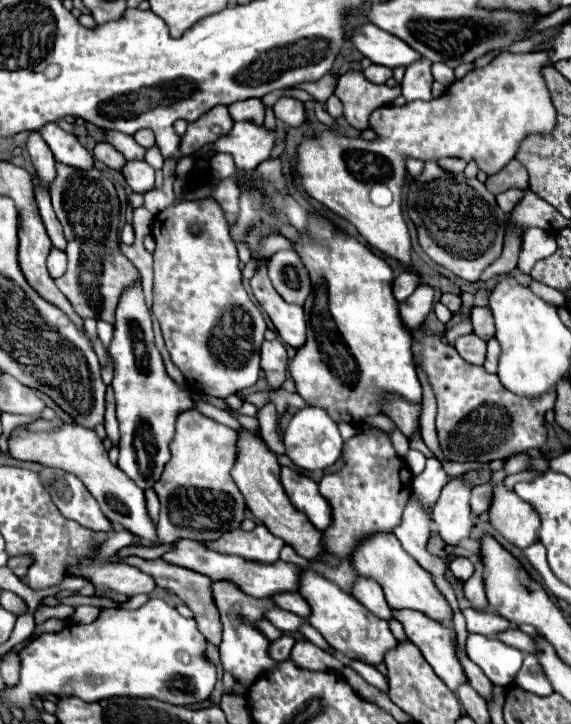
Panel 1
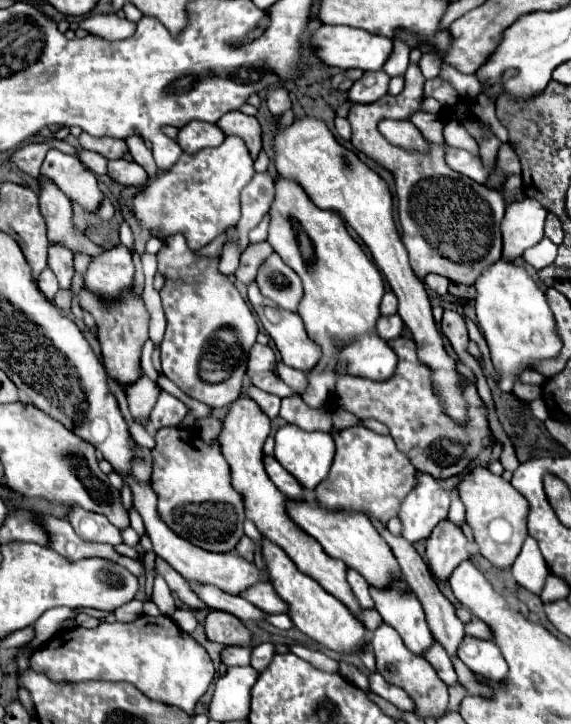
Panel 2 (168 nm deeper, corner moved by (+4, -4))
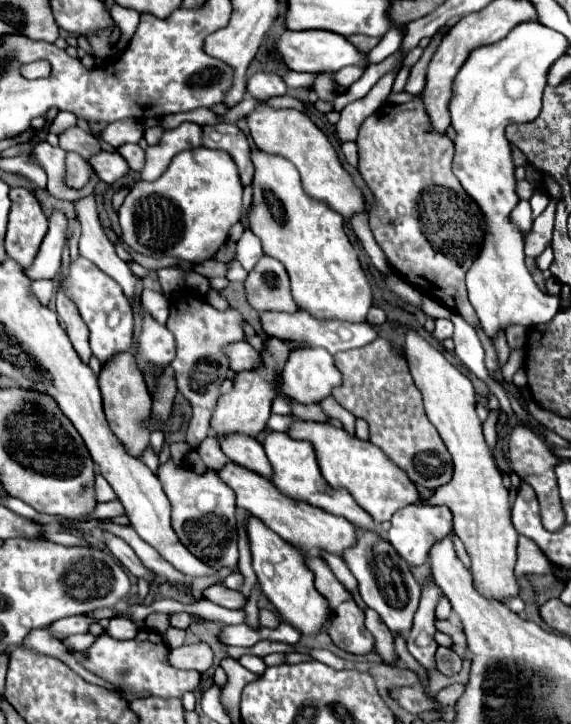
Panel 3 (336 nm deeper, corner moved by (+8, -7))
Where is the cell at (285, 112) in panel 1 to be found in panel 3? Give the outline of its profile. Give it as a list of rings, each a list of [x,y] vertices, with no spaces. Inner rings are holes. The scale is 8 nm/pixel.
[[[255,73],[249,81],[247,81],[247,91],[257,99],[257,101],[265,101],[269,97],[279,97],[285,95],[287,85],[283,83],[281,77],[271,75],[271,73]]]

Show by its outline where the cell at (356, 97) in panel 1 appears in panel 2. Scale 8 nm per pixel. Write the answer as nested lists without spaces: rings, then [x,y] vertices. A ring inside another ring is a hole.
[[[411,62],[405,74],[405,90],[399,96],[385,94],[375,104],[353,106],[347,118],[353,128],[351,144],[379,166],[389,170],[395,178],[401,242],[407,248],[413,272],[419,278],[435,272],[455,284],[471,286],[483,268],[501,258],[503,244],[499,224],[507,208],[503,194],[475,184],[471,178],[451,170],[445,162],[445,148],[441,144],[429,144],[427,152],[413,152],[391,144],[377,128],[381,120],[409,120],[411,114],[421,112],[423,82],[425,78],[419,66]]]

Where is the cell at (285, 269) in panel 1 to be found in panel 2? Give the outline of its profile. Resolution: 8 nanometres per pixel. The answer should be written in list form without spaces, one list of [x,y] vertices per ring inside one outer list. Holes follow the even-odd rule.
[[[273,252],[261,264],[255,282],[265,298],[277,302],[285,310],[297,312],[299,300],[303,296],[301,278],[281,260],[279,254]]]

